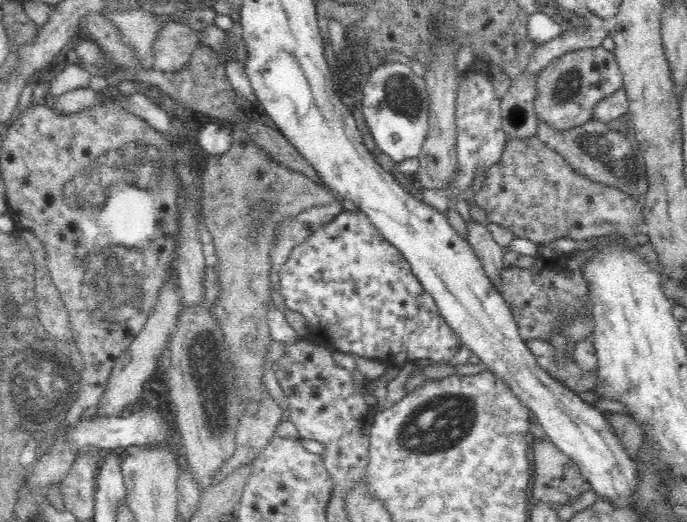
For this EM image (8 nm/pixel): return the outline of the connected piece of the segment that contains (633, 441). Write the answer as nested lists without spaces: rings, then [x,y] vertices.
[[[609,413],[607,420],[629,456],[632,459],[637,458],[644,441],[644,429],[640,427],[640,423],[627,414]]]

